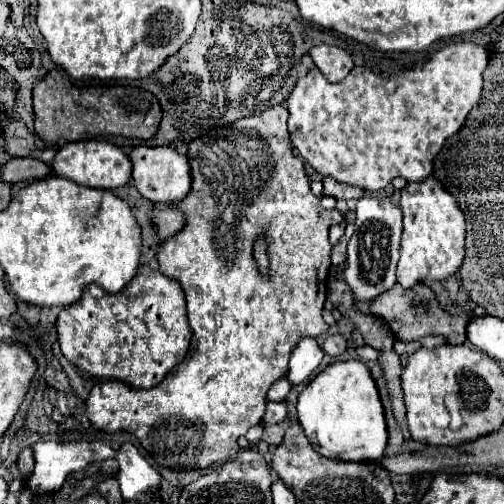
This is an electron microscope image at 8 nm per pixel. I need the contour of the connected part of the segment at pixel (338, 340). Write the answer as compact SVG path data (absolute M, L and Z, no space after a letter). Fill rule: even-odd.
M329 335L327 339L325 339L325 343L323 343L323 351L327 353L327 355L333 355L333 357L339 357L339 355L343 355L345 351L347 351L347 339L343 337L343 335Z

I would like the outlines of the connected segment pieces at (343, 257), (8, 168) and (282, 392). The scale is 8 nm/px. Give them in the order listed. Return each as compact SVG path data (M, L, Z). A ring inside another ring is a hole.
M347 225L347 227L345 227L345 235L339 239L339 243L332 249L330 256L332 265L338 265L347 260L346 250L351 235L353 235L353 225Z
M21 157L21 159L11 159L1 167L1 179L7 183L19 183L19 181L33 181L33 179L43 179L51 175L51 167L39 159L31 157Z
M287 377L277 379L277 381L271 385L267 399L269 399L269 401L283 401L283 399L287 397L289 389L291 389L291 383L289 383L289 379L287 379Z

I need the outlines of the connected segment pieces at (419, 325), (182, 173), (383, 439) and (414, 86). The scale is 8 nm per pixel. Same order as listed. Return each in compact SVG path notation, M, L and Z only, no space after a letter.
M397 283L395 287L391 287L391 291L385 291L383 295L373 299L371 313L381 317L383 321L387 321L395 339L399 339L399 341L413 341L413 339L421 339L425 335L441 335L447 339L449 345L463 345L463 341L465 341L467 315L453 317L453 315L445 313L439 307L433 291L425 283L417 283L407 291Z
M135 147L131 151L131 161L133 161L133 183L139 189L139 193L157 203L157 201L167 201L167 203L179 203L187 197L191 191L191 167L189 167L189 157L185 153L175 151L173 147Z
M349 359L327 365L327 369L311 379L299 393L297 415L313 449L323 457L341 461L381 461L389 433L377 383L363 361Z
M450 43L423 65L388 78L367 67L353 67L341 83L329 83L319 69L311 69L297 81L287 99L291 147L323 177L335 177L363 191L381 191L395 177L423 181L431 175L431 161L441 151L445 139L461 129L467 113L477 105L483 87L481 75L487 63L489 51L485 47L475 43Z

